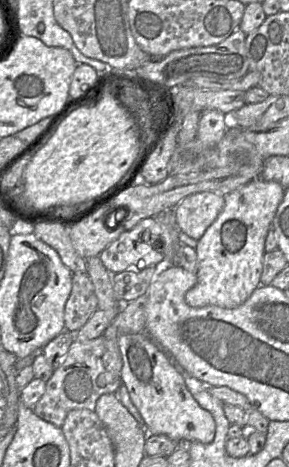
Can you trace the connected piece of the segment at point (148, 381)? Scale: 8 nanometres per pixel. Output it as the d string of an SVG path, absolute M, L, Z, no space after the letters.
M146 332L120 334L118 345L123 361L122 384L127 387L149 435L163 434L174 441L187 439L190 442L211 443L216 429L213 416L193 398L183 377L149 335Z

